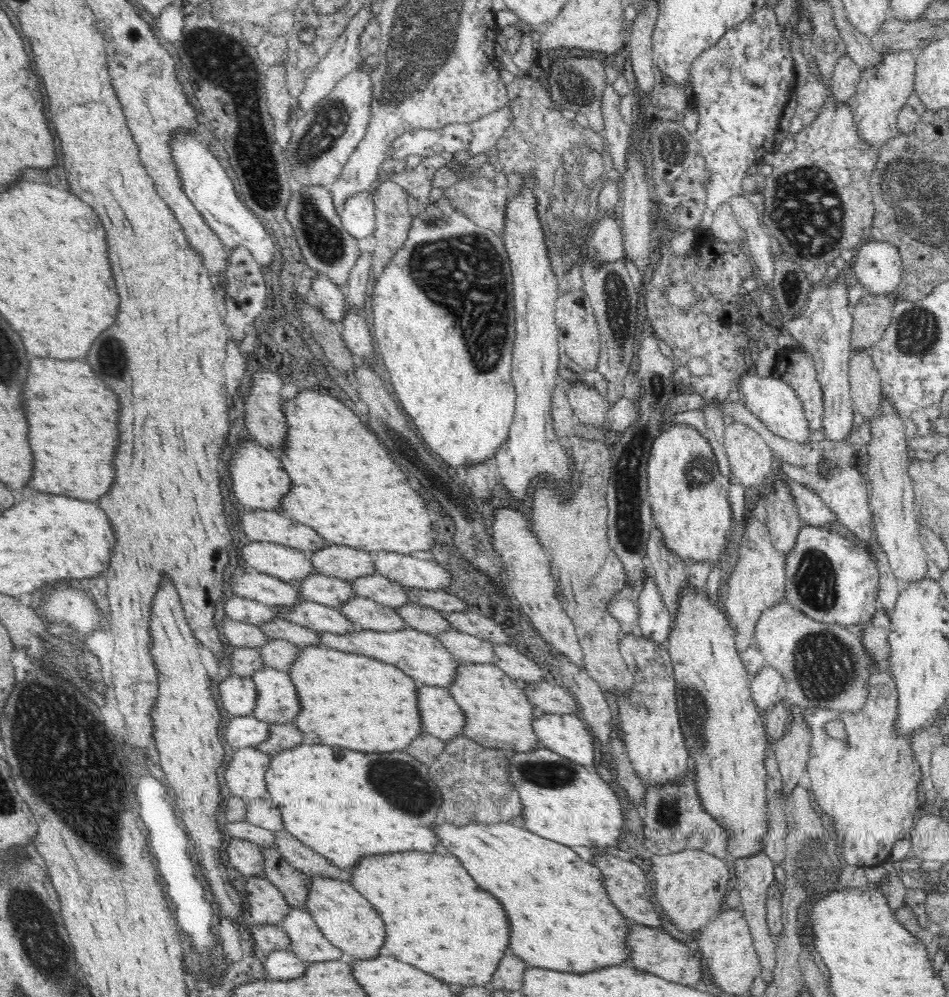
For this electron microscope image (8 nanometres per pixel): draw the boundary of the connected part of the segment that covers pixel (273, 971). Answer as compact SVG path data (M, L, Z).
M289 950L272 951L262 959L267 980L296 980L306 972L307 963Z

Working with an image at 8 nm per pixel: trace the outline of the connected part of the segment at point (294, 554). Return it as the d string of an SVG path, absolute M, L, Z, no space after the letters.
M251 541L244 544L240 550L243 569L251 572L269 574L287 583L296 583L306 580L310 574L316 574L308 553L288 548L282 544L271 542Z

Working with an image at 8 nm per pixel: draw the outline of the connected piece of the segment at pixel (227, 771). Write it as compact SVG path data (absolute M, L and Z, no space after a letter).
M254 747L235 749L232 760L224 768L224 780L231 794L247 800L266 797L265 772L270 761L270 753Z

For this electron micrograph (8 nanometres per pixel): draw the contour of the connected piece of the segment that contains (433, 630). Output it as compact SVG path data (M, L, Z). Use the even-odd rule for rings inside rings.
M406 603L394 608L408 628L437 635L451 631L453 626L443 617L442 611L416 603Z

